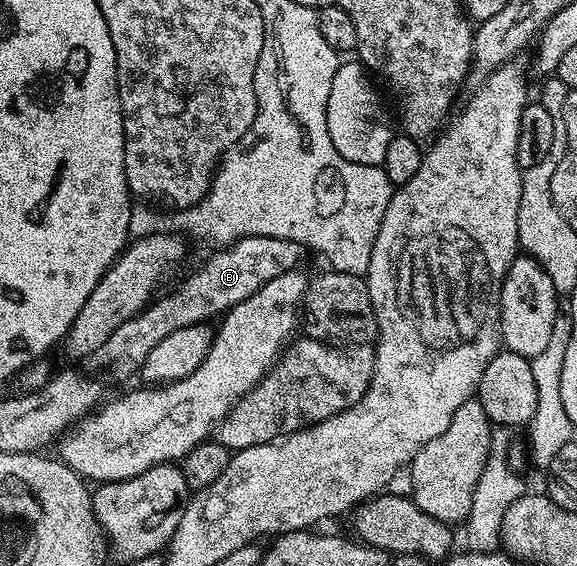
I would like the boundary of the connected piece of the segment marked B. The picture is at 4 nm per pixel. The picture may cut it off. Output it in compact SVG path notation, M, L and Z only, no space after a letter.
M260 235L259 237L243 237L239 241L230 243L227 247L214 250L212 254L213 256L198 271L191 272L170 295L165 295L162 299L154 298L145 310L139 312L135 317L123 321L123 325L119 325L119 329L115 329L115 333L111 333L111 337L107 337L103 346L98 348L95 358L103 366L109 367L110 373L115 378L129 379L132 375L136 376L141 370L143 361L147 361L147 353L151 353L151 349L155 349L155 345L159 345L159 341L163 341L163 337L167 337L170 333L175 333L187 325L212 320L212 315L224 316L225 312L230 311L235 305L239 305L239 301L247 301L247 297L254 295L259 289L263 289L263 285L267 285L267 281L288 271L298 270L302 266L300 263L303 249L290 239Z

